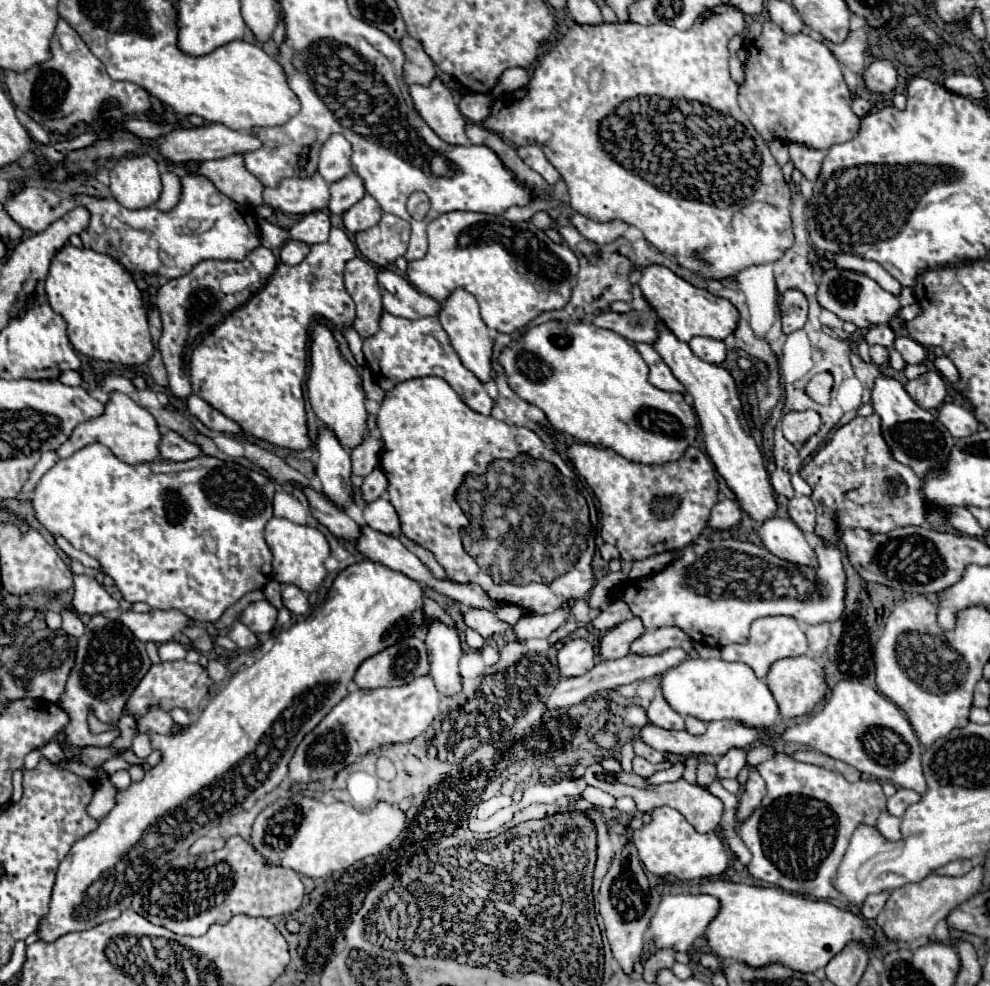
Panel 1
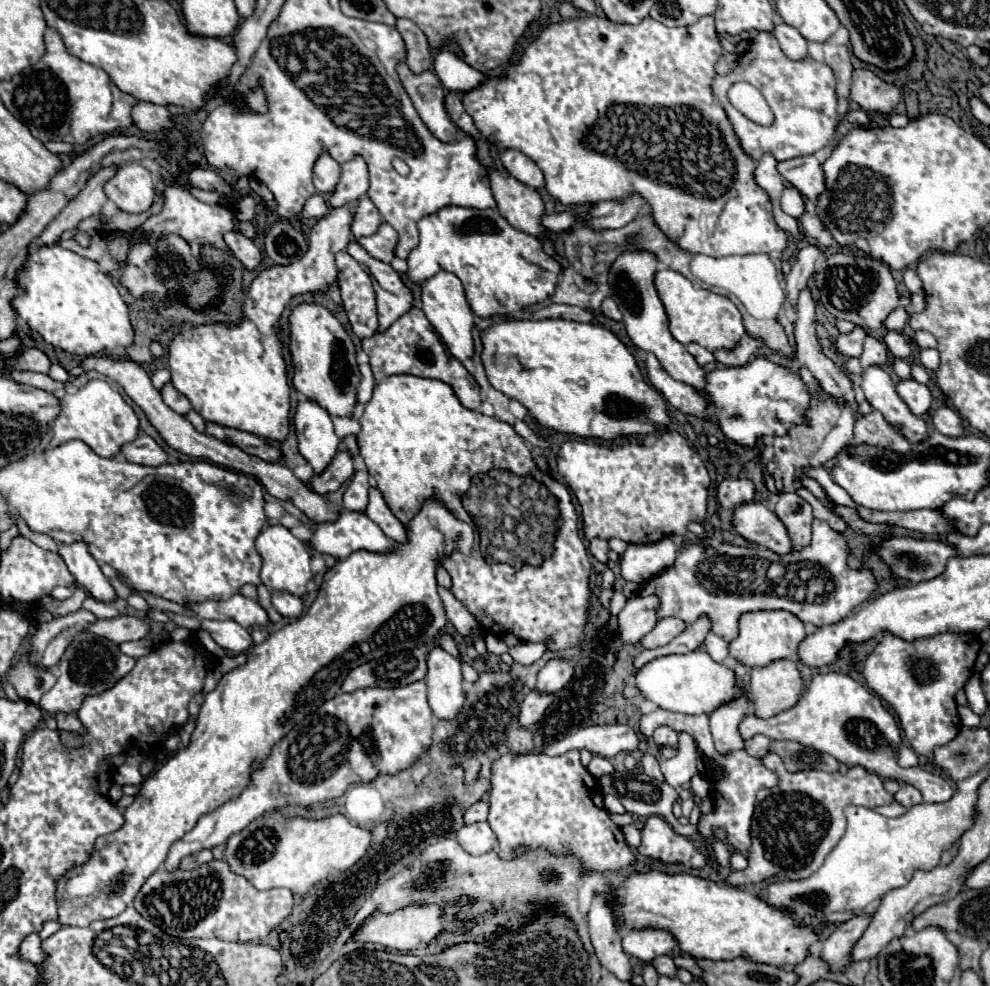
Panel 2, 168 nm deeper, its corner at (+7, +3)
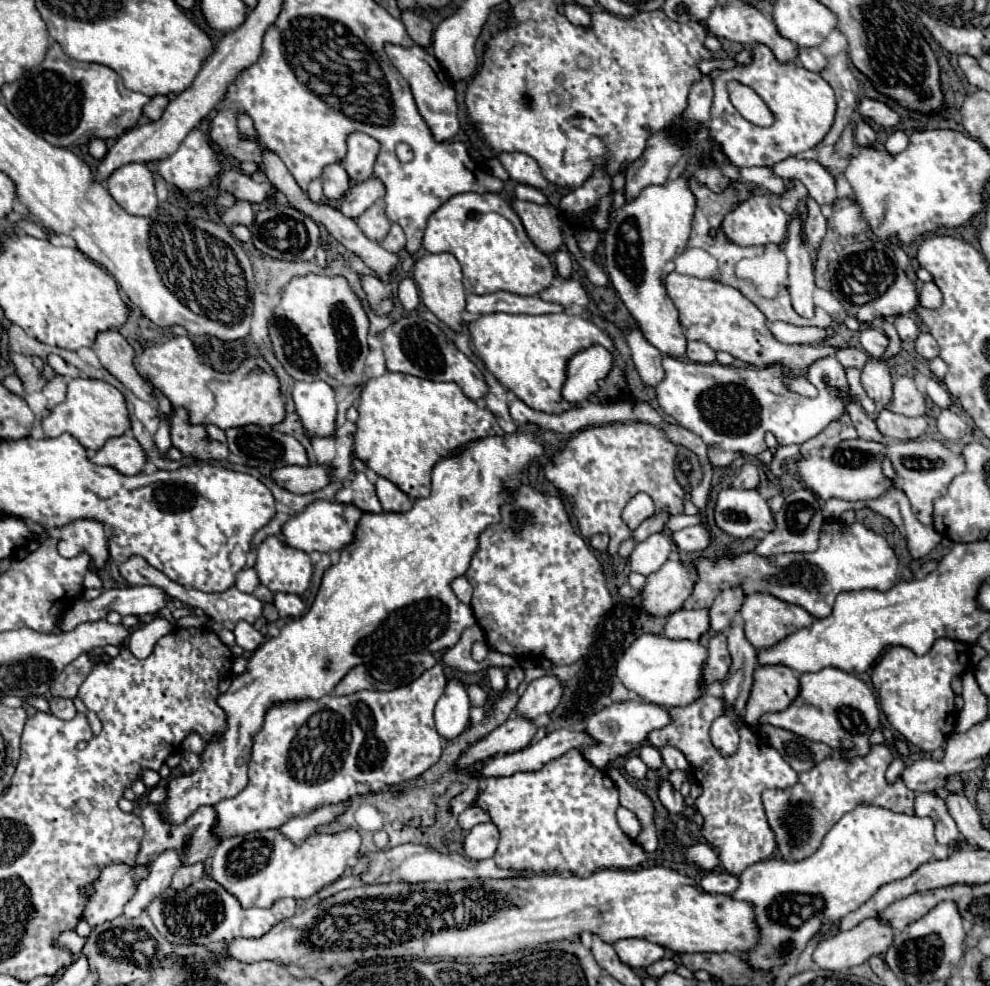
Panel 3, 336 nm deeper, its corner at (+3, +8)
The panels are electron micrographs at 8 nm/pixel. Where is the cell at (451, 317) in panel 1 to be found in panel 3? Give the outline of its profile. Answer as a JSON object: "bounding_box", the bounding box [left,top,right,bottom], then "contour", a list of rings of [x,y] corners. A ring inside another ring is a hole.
{"bounding_box":[412,253,466,331],"contour":[[[424,253],[420,259],[416,259],[412,277],[420,289],[420,299],[422,303],[448,327],[454,331],[460,331],[460,315],[464,313],[464,299],[466,299],[466,289],[462,285],[462,271],[460,263],[452,253]]]}

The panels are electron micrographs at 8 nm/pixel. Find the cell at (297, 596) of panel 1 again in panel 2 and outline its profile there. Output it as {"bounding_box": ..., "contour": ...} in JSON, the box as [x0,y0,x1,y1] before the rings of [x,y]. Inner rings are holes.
{"bounding_box":[272,592,302,618],"contour":[[[272,592],[274,608],[286,618],[298,618],[302,614],[302,600],[290,592]]]}

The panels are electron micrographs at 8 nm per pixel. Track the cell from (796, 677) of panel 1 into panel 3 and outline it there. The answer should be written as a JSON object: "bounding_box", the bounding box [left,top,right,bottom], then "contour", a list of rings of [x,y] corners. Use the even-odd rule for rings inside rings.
{"bounding_box":[744,665,800,727],"contour":[[[784,665],[756,667],[754,685],[744,709],[744,723],[754,727],[768,711],[784,711],[798,695],[800,683],[792,669]]]}

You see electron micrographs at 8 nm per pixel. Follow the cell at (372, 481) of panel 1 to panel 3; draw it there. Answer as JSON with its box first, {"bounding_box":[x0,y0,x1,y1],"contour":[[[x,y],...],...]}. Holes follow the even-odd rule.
{"bounding_box":[334,473,380,513],"contour":[[[356,473],[354,479],[350,481],[350,485],[342,487],[336,495],[334,495],[336,503],[348,503],[358,507],[364,513],[380,513],[380,501],[376,497],[374,485],[366,479],[364,473]]]}

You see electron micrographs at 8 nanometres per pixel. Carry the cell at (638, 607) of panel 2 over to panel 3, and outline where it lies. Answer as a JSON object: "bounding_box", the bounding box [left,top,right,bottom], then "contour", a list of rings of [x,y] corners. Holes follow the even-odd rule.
{"bounding_box":[642,561,694,615],"contour":[[[668,561],[660,571],[648,577],[642,593],[642,605],[652,615],[670,615],[682,609],[694,591],[692,567],[684,561]]]}

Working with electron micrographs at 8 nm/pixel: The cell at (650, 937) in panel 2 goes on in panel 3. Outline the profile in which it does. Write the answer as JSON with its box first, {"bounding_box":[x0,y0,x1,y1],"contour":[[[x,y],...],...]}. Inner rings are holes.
{"bounding_box":[614,939,664,967],"contour":[[[622,939],[614,943],[614,951],[618,955],[618,959],[622,963],[626,963],[628,967],[648,967],[652,963],[656,963],[658,959],[664,957],[664,947],[654,945],[646,939]]]}

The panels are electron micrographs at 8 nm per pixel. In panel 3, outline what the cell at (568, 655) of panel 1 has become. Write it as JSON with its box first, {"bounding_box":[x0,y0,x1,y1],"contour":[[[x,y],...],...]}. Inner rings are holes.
{"bounding_box":[516,675,562,719],"contour":[[[552,675],[540,677],[532,681],[526,693],[520,697],[516,713],[524,719],[536,719],[540,713],[552,713],[560,697],[562,697],[562,683]]]}

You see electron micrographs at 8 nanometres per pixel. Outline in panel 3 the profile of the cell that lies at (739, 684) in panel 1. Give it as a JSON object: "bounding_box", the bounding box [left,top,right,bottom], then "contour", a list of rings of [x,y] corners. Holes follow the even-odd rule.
{"bounding_box":[616,633,708,707],"contour":[[[642,633],[616,663],[616,677],[626,689],[638,693],[644,701],[664,707],[684,707],[696,701],[704,691],[700,677],[706,657],[708,651],[698,641],[674,641],[664,635]]]}

